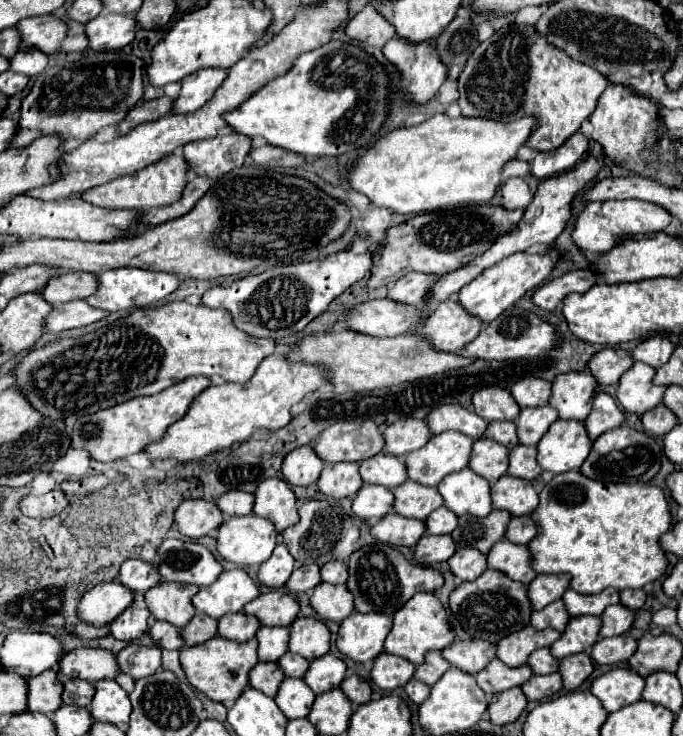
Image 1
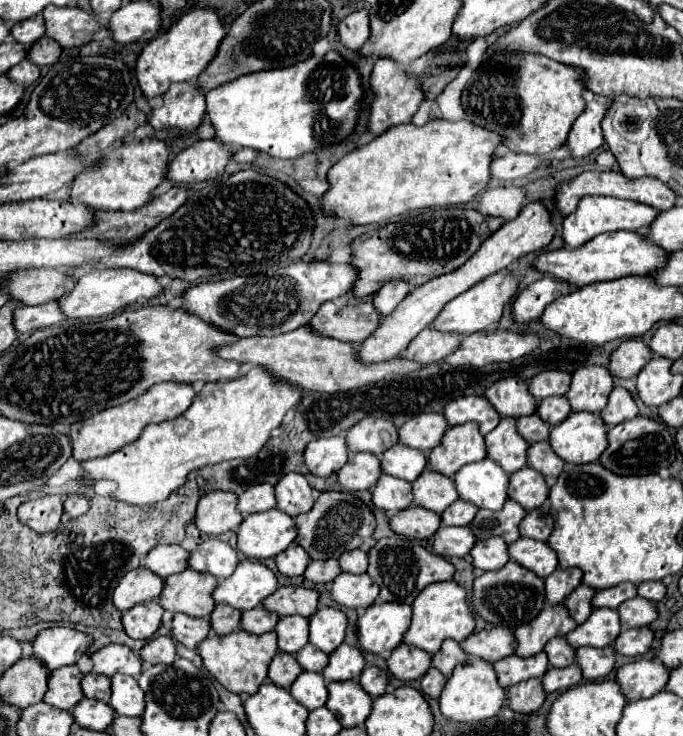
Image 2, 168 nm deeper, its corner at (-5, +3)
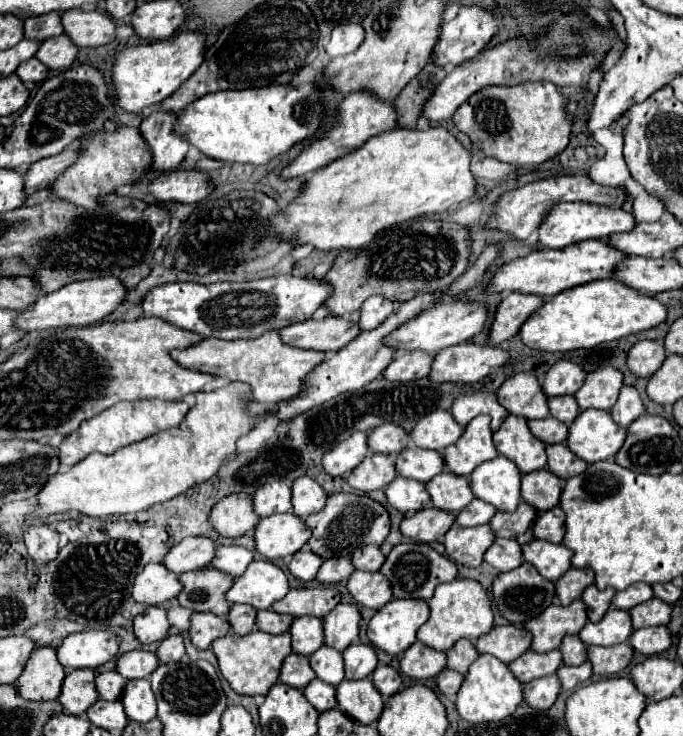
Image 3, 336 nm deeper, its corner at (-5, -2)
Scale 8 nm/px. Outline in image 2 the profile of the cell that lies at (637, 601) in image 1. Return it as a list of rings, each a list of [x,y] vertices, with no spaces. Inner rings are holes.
[[[649,581],[649,583],[641,583],[639,587],[637,587],[637,595],[639,597],[645,597],[645,599],[649,599],[649,601],[653,601],[653,603],[657,603],[657,601],[661,601],[663,599],[663,595],[665,595],[665,585],[663,583],[659,583],[659,581]]]

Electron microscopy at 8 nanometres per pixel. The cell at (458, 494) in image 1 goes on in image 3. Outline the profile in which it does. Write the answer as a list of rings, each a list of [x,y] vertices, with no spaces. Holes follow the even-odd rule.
[[[505,456],[477,466],[469,478],[475,498],[503,512],[513,512],[517,508],[521,500],[521,470]]]

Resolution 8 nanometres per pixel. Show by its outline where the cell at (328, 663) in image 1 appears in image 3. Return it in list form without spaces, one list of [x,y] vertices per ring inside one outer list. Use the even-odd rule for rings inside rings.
[[[351,644],[345,652],[345,678],[359,680],[363,674],[371,674],[377,666],[377,652],[369,644]]]

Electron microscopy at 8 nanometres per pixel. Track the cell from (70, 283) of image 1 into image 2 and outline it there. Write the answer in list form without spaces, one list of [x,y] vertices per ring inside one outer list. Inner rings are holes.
[[[29,269],[15,271],[9,275],[9,285],[5,291],[11,299],[17,299],[25,305],[41,305],[47,301],[57,301],[65,291],[73,289],[77,279],[65,275],[57,269]]]

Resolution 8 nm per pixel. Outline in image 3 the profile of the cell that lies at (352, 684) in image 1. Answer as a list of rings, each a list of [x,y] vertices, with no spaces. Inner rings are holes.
[[[377,666],[371,678],[373,678],[373,684],[377,686],[377,690],[383,694],[383,698],[393,696],[403,684],[399,672],[391,666]]]

